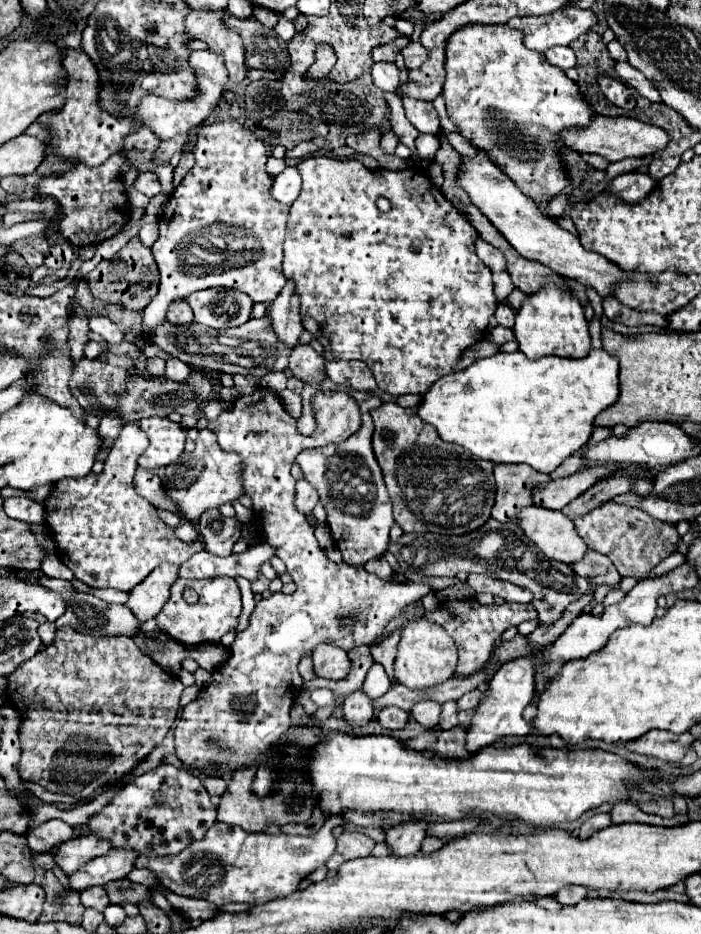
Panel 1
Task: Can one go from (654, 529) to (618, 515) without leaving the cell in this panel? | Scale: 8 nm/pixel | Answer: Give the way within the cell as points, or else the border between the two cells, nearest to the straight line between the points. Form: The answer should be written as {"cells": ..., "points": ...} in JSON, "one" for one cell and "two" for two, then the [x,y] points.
{"cells":"one","points":[[642,516]]}

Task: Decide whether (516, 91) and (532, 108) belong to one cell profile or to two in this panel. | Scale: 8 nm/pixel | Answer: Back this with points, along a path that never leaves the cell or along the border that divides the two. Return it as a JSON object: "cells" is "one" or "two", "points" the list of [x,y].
{"cells":"one","points":[[529,96]]}

